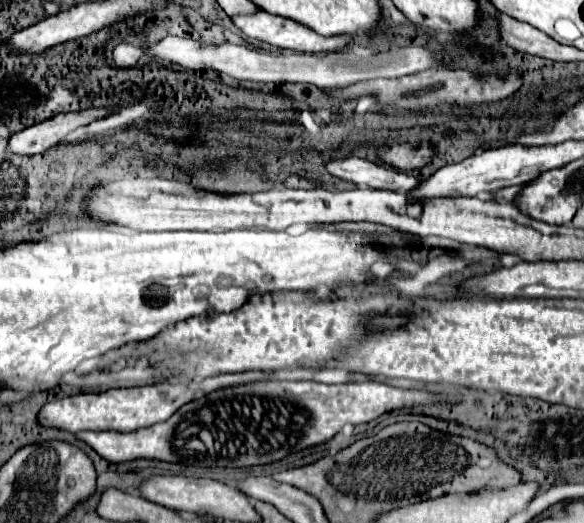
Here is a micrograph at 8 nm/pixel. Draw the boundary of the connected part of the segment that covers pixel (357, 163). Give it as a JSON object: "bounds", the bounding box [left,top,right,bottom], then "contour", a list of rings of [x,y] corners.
{"bounds":[325,157,419,191],"contour":[[[345,157],[345,159],[331,159],[325,163],[327,171],[343,181],[353,181],[359,187],[371,189],[387,189],[387,191],[411,191],[419,179],[397,169],[375,165],[371,161],[359,157]]]}

